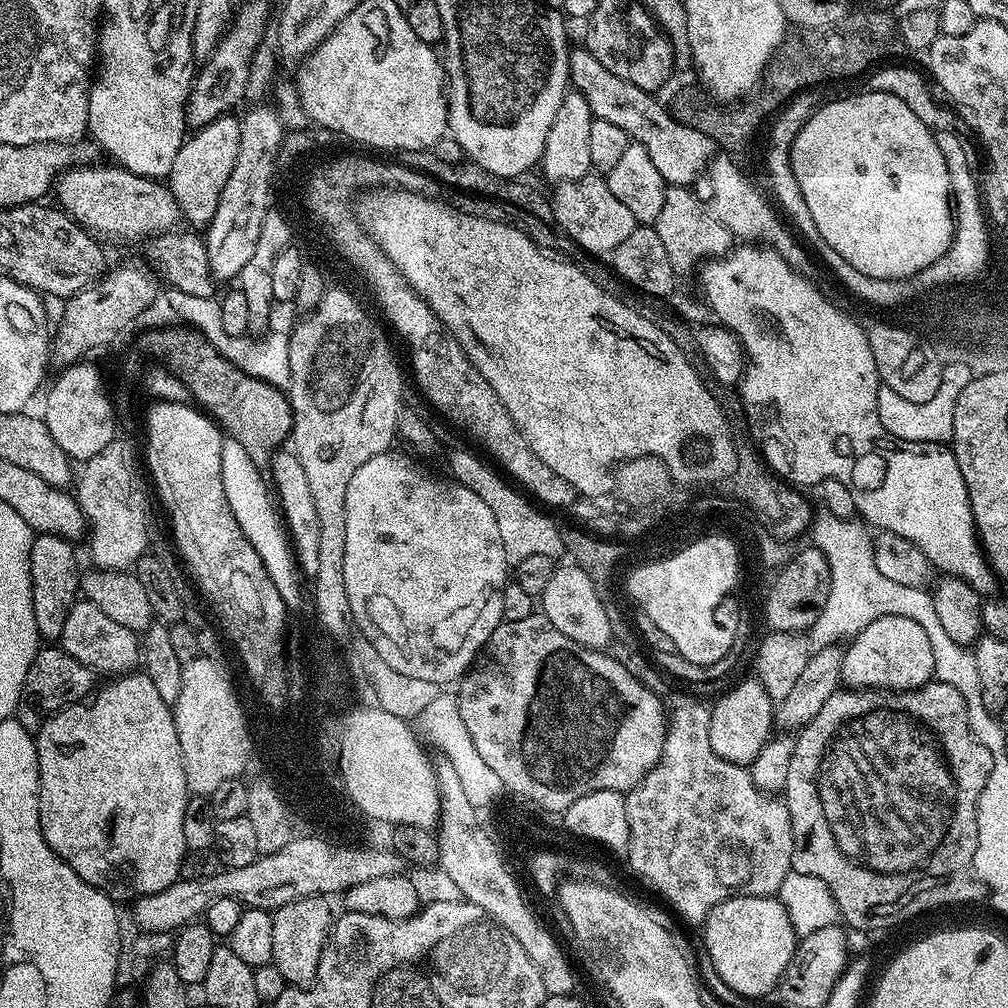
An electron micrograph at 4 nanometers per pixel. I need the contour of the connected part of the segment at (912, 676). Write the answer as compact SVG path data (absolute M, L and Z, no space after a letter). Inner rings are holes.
M878 618L851 637L844 648L840 679L852 690L875 688L886 692L909 692L912 688L921 688L935 676L930 638L926 638L926 630L922 630L918 622L910 622L910 618Z

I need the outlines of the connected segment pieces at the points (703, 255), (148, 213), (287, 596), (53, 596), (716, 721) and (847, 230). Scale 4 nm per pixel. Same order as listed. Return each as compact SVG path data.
M668 186L664 190L662 210L655 222L658 238L662 238L662 246L666 246L666 254L670 257L670 266L677 274L684 274L693 268L699 269L705 262L725 256L734 247L734 237L722 222L718 222L707 207L696 201L693 189L688 186Z
M73 166L61 172L55 185L55 203L87 233L106 240L140 240L173 231L181 223L180 207L167 183L139 176L119 166Z
M228 437L223 439L222 444L222 476L227 501L230 502L230 508L234 511L238 524L242 526L244 537L262 558L263 565L266 566L274 586L278 587L278 594L281 595L284 604L290 610L296 610L302 602L298 568L283 521L271 500L272 494L267 479L262 478L261 469L253 462L246 450L237 441Z
M40 534L33 539L30 550L30 578L32 579L32 601L34 602L34 622L45 641L59 641L62 626L81 595L80 578L82 567L76 561L73 541L63 540L54 534Z
M755 678L734 685L716 705L711 705L710 746L714 746L714 754L726 758L726 762L751 766L773 732L774 702Z
M863 90L857 91L857 96L844 96L841 100L832 100L829 104L824 104L800 129L796 132L796 137L792 140L792 146L787 149L789 160L792 163L794 175L798 180L798 186L802 188L802 195L806 198L806 205L810 209L811 217L818 226L818 232L826 240L826 244L831 249L842 254L854 270L866 274L875 280L905 280L922 270L926 270L942 254L946 254L950 247L953 236L953 204L950 199L950 174L946 166L944 148L939 144L937 133L927 128L906 106L900 98L892 94L872 93Z

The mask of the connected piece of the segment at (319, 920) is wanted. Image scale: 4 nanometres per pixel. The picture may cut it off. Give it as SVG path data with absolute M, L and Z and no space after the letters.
M323 895L304 897L290 902L272 912L274 922L274 954L272 964L280 971L280 976L292 986L304 986L311 982L318 970L322 950L332 933L334 911Z

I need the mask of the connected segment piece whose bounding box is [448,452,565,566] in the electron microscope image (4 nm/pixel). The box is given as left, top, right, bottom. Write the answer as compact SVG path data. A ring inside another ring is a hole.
M456 452L448 460L448 468L452 471L449 473L451 479L466 486L466 490L474 490L474 494L478 494L478 498L482 498L482 502L490 506L490 514L494 514L494 522L498 522L498 534L502 534L502 546L506 550L509 565L515 566L522 562L522 558L531 558L534 554L553 558L563 557L565 548L561 525L556 525L547 516L547 511L537 507L523 491L513 487L487 459L484 460L479 460L472 452Z

